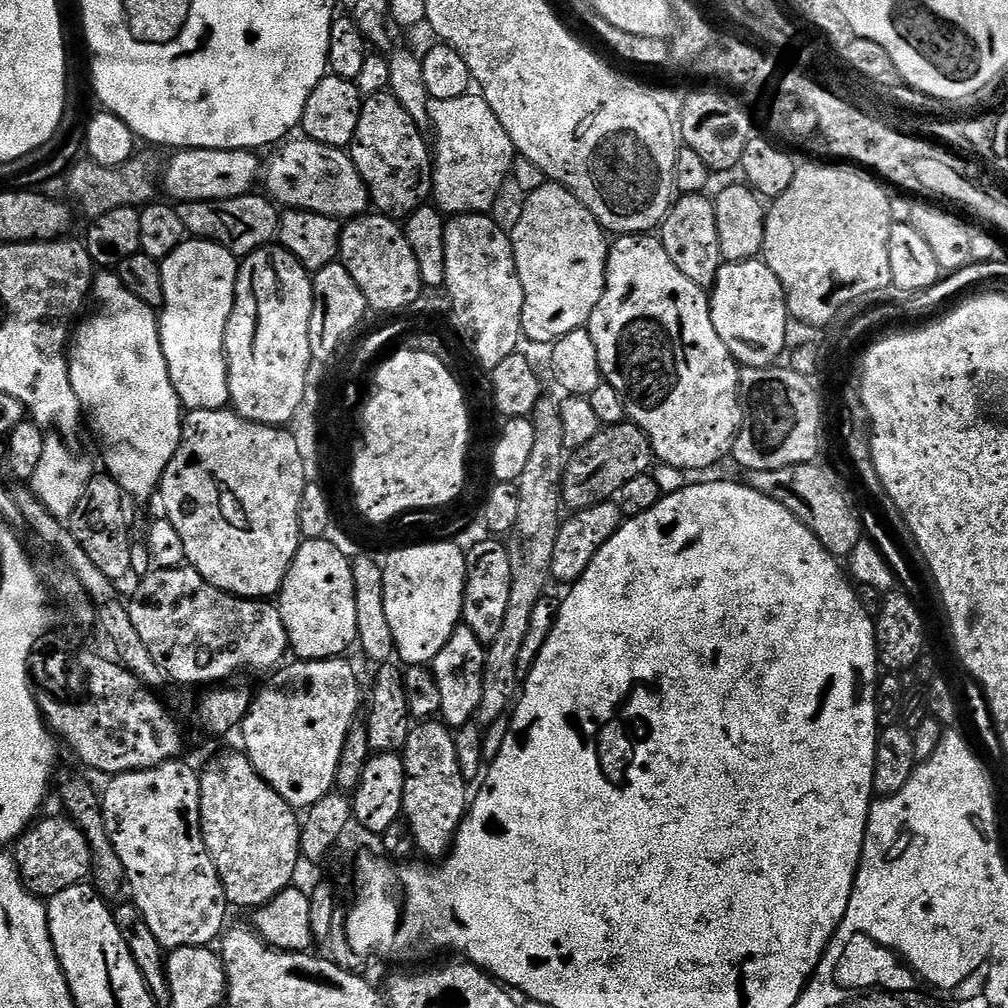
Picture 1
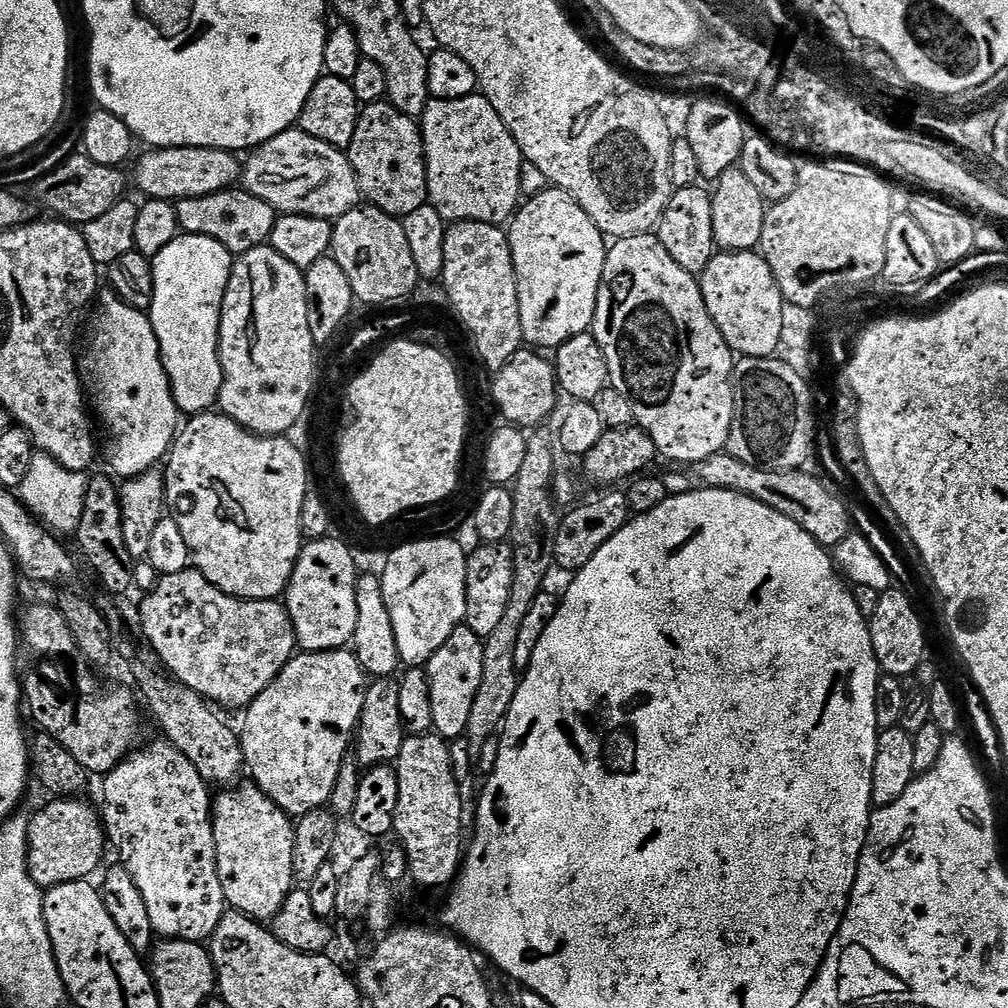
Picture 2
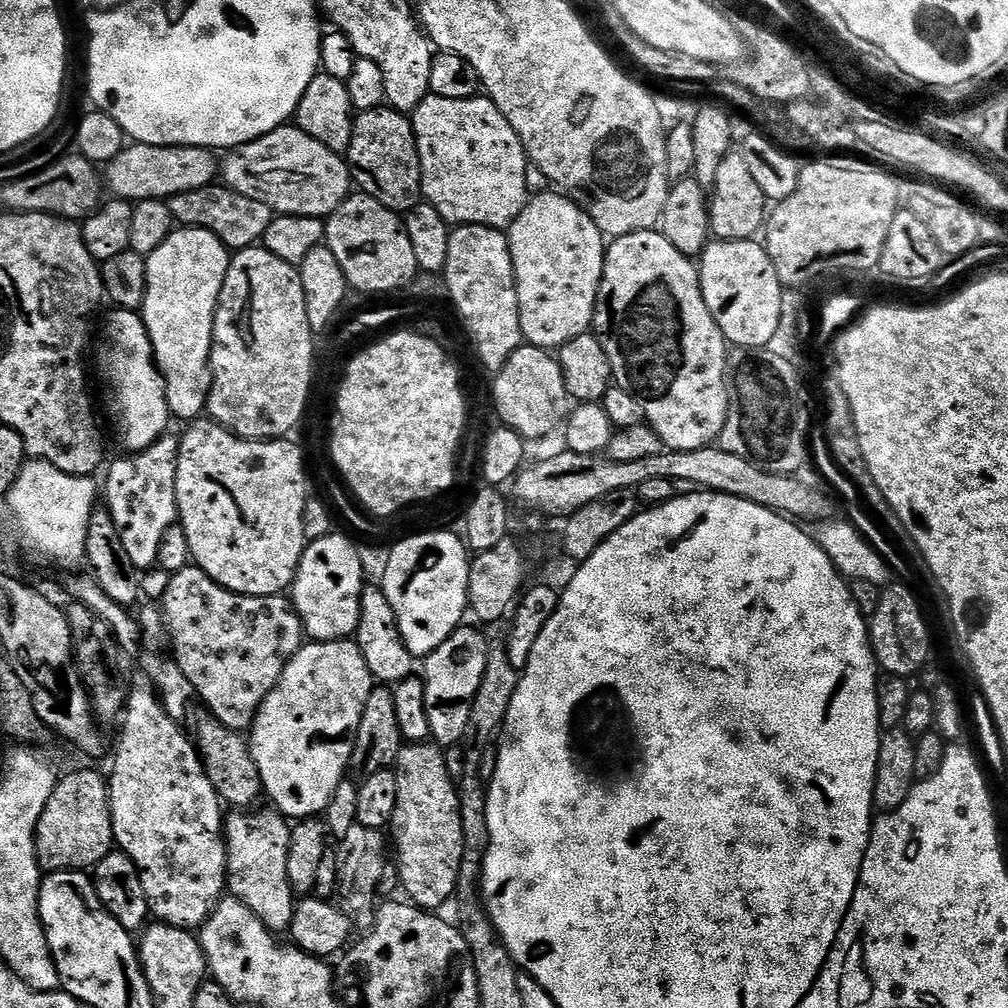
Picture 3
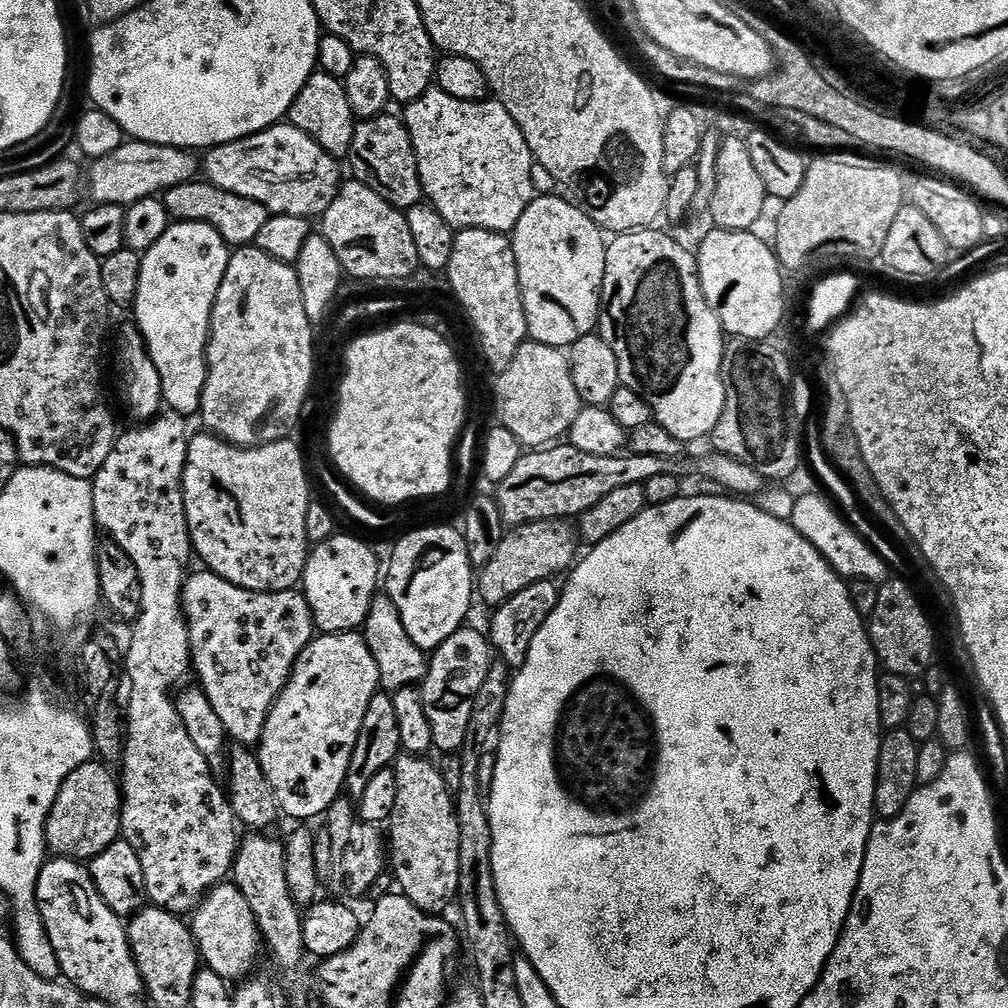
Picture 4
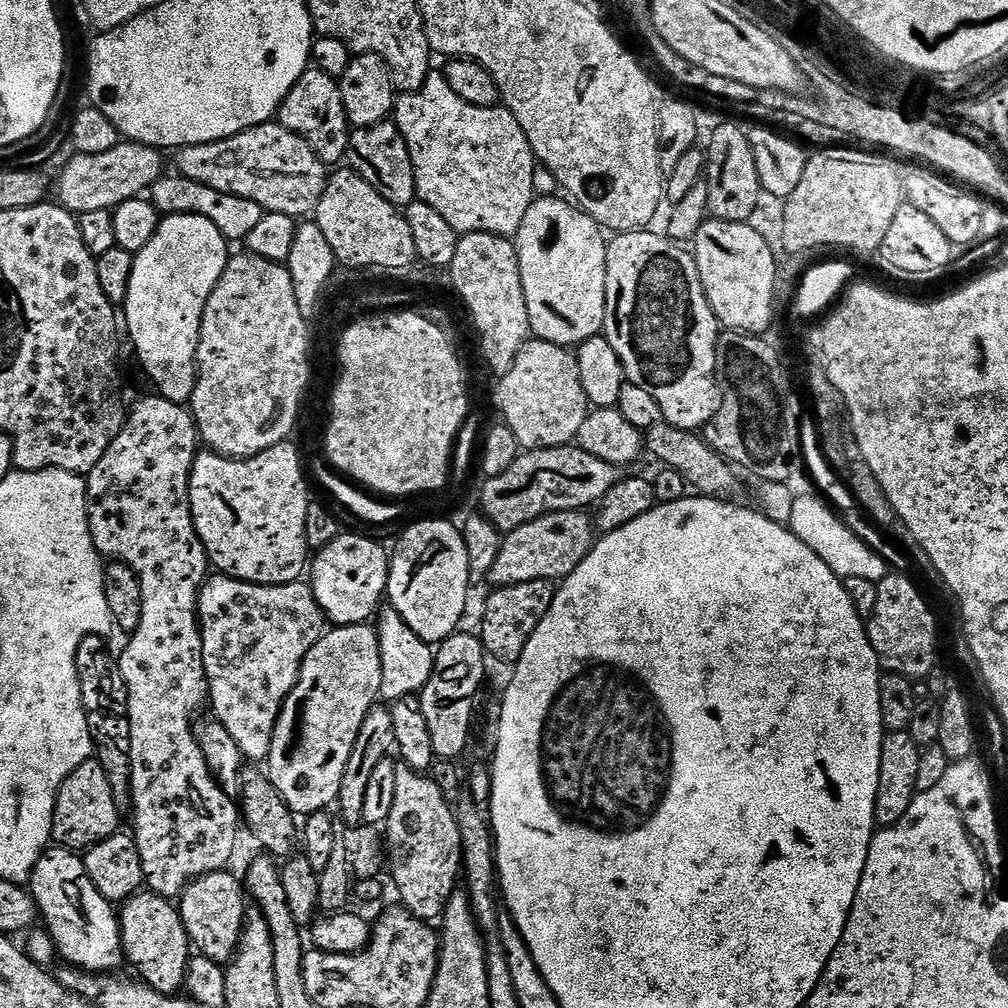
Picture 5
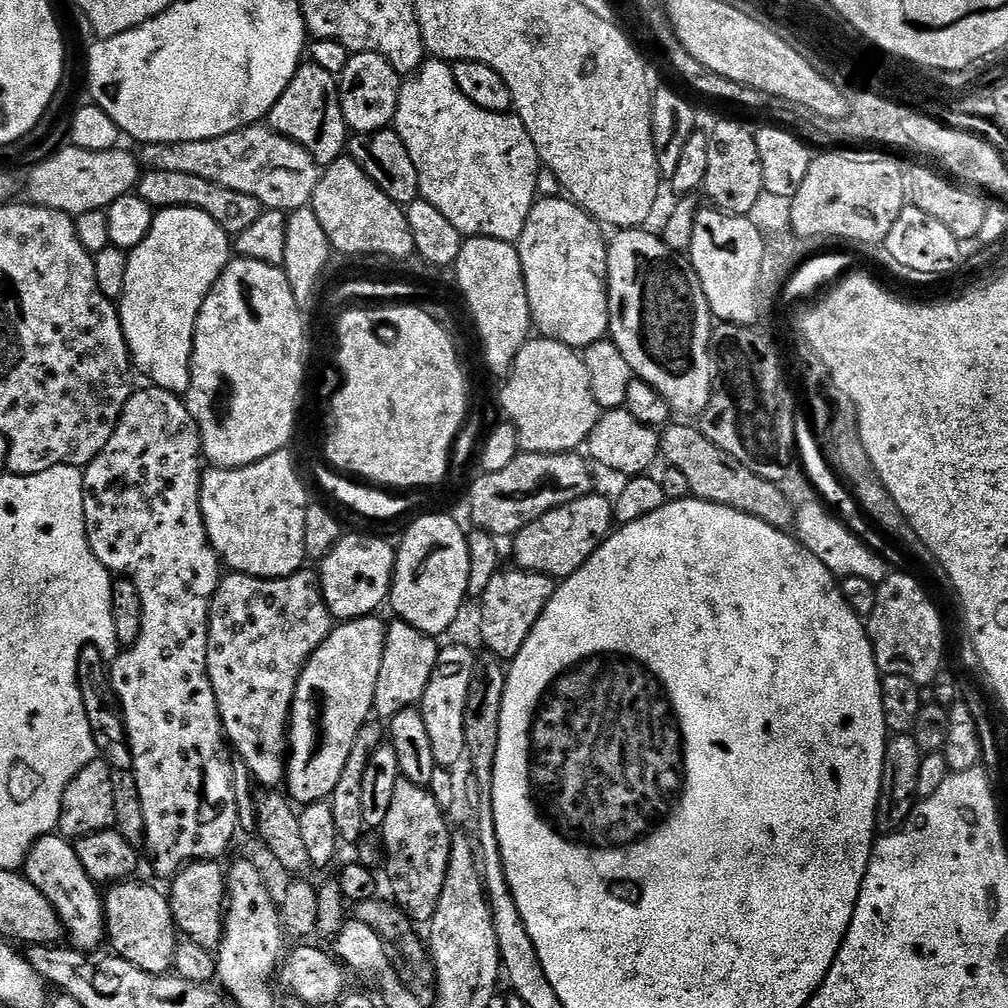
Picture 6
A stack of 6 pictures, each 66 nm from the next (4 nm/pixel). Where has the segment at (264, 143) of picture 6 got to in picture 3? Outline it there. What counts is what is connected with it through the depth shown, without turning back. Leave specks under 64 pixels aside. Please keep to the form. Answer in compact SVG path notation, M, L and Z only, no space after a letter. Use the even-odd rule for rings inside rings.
M295 126L275 128L262 138L231 149L225 156L228 157L225 160L223 157L222 160L223 183L238 194L246 194L246 198L254 198L254 202L266 202L273 213L281 216L327 218L334 210L338 210L338 206L342 206L342 202L348 199L354 188L352 169L349 168L347 159L341 153L322 146L322 142L310 138L310 134Z

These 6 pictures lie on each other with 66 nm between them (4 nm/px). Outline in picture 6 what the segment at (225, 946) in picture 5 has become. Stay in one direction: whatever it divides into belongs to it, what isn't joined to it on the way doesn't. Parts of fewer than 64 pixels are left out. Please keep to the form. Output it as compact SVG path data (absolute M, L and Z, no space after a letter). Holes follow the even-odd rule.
M194 860L171 877L170 903L181 937L198 942L203 948L219 949L224 935L224 914L228 899L228 877L223 863L215 860Z

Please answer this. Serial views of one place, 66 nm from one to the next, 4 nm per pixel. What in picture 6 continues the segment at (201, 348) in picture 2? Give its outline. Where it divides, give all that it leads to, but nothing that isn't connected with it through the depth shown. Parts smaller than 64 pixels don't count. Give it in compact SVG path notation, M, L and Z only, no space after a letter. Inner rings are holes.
M162 208L152 217L152 229L138 247L128 252L126 290L118 302L120 325L128 343L130 359L144 376L149 376L157 388L177 394L187 393L192 381L192 343L196 337L198 314L204 299L224 273L230 259L230 237L228 233L197 208Z

